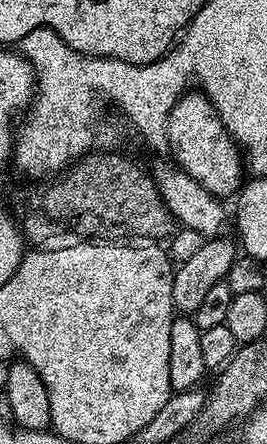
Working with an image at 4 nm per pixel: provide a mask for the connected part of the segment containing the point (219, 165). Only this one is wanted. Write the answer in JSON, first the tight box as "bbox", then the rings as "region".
{"bbox":[165,90,243,198],"region":[[[189,90],[184,96],[178,96],[165,127],[165,139],[168,151],[173,151],[172,159],[177,167],[191,174],[191,178],[195,178],[203,190],[218,198],[233,198],[241,191],[243,153],[217,117],[215,106],[204,92]]]}

